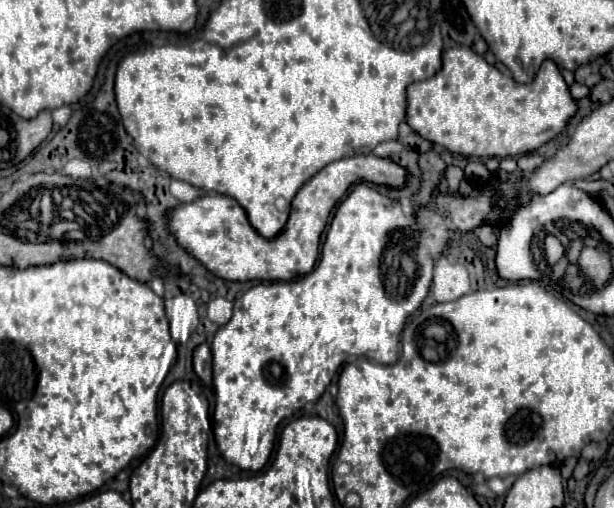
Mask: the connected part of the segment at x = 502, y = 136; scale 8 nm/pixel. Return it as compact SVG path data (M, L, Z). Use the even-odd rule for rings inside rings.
M453 46L443 50L443 66L441 70L421 82L413 82L407 86L407 116L405 122L425 140L447 148L449 152L463 156L521 156L537 150L547 140L555 138L567 124L567 120L577 112L577 104L569 94L569 86L565 84L557 64L553 60L545 60L529 84L519 84L513 78L501 74L495 66L487 64L483 56L473 52L471 48Z

